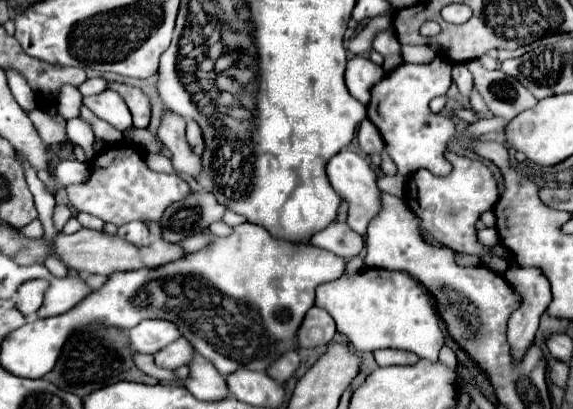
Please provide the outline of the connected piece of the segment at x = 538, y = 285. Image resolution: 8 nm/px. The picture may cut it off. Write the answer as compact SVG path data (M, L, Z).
M511 265L503 277L505 277L507 283L511 283L511 287L521 297L521 305L519 305L519 309L515 309L511 313L509 327L507 327L507 339L509 339L509 345L511 345L511 355L513 355L515 361L521 361L523 355L527 353L529 345L535 339L535 333L537 333L537 327L539 327L539 317L545 313L547 303L551 301L551 291L549 291L549 283L547 283L545 275L541 275L541 271L535 269L535 267L515 267L515 265Z

